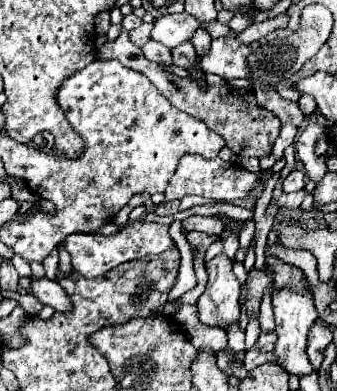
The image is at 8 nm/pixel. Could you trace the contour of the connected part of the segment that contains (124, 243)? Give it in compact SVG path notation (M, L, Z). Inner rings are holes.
M135 221L125 225L117 235L105 237L105 235L85 235L85 233L71 233L67 235L61 243L71 255L71 265L77 273L81 273L87 279L101 277L109 269L121 265L123 261L147 257L147 255L159 255L175 247L173 237L167 231L167 225L157 225L157 223L145 223L145 221Z

